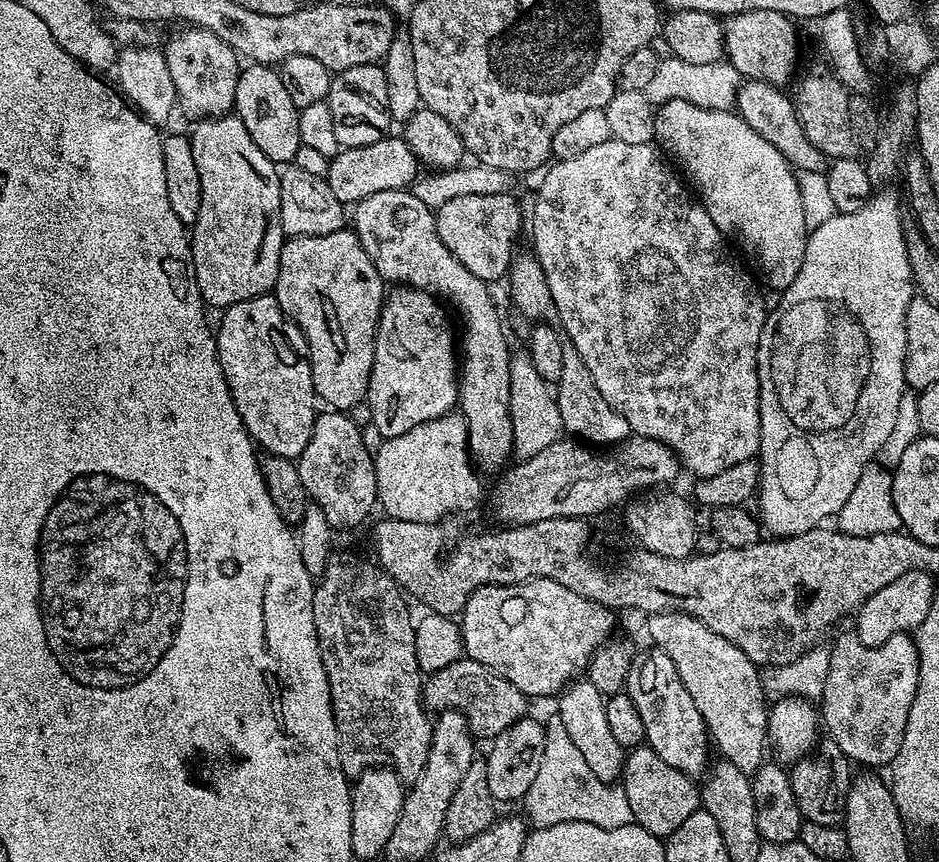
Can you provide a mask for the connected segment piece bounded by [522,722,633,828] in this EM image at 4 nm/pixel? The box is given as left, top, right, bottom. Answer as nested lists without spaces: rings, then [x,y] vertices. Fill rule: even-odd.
[[[553,723],[544,733],[544,753],[538,766],[538,774],[534,774],[534,782],[530,782],[530,790],[526,790],[522,801],[523,815],[529,825],[536,828],[558,826],[558,822],[590,822],[603,828],[617,828],[633,823],[630,802],[626,802],[623,787],[602,782],[586,766],[586,758],[574,747],[570,734],[566,734],[566,726]]]

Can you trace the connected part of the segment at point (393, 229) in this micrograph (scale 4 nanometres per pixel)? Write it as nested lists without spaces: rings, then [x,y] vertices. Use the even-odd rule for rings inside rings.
[[[399,188],[370,194],[370,198],[355,205],[353,212],[356,213],[353,216],[351,213],[351,227],[358,242],[362,242],[362,250],[366,250],[370,262],[374,262],[385,282],[423,288],[456,307],[464,323],[462,355],[458,360],[458,411],[466,420],[468,455],[477,469],[503,469],[513,455],[508,414],[511,355],[504,328],[500,325],[500,312],[488,293],[489,285],[474,278],[474,274],[470,274],[470,270],[466,270],[466,266],[446,250],[438,238],[435,211],[428,208],[426,202],[418,202],[411,190]]]

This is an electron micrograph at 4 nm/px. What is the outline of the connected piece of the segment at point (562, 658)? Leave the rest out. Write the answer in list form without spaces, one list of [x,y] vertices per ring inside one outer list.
[[[538,578],[521,584],[491,584],[474,590],[463,612],[459,613],[458,623],[467,659],[494,670],[494,674],[518,686],[524,696],[535,698],[555,697],[587,669],[592,655],[613,639],[616,616],[617,613],[605,604],[574,594],[574,590],[566,590],[566,586],[550,578]]]

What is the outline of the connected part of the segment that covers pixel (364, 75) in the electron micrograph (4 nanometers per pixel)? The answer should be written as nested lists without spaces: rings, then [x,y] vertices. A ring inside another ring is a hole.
[[[379,63],[350,66],[350,70],[335,73],[326,102],[330,106],[330,122],[334,126],[334,138],[338,138],[341,148],[370,146],[370,142],[378,142],[382,137],[389,135],[391,128],[388,127],[393,127],[394,121],[387,108],[386,78],[384,69]]]

